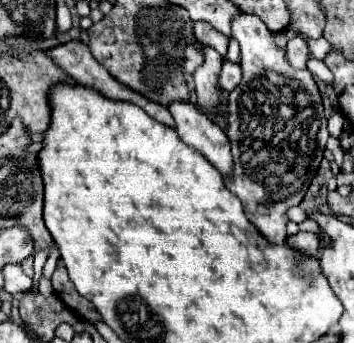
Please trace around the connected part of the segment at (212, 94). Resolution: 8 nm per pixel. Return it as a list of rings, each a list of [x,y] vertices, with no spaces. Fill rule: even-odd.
[[[206,46],[204,50],[204,64],[194,72],[194,86],[198,108],[212,120],[220,118],[220,102],[222,102],[222,88],[218,86],[218,74],[222,66],[222,56]]]

